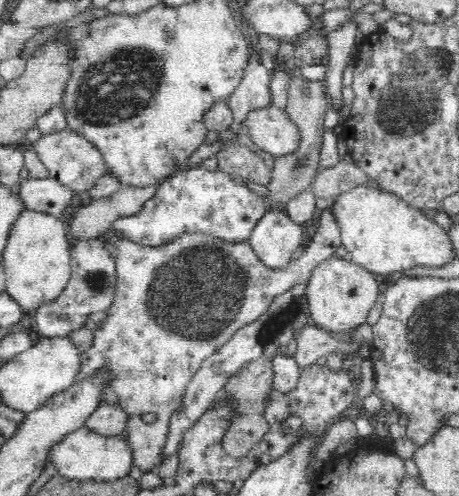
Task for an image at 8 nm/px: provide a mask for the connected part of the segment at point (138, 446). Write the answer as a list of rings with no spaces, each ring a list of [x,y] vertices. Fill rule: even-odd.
[[[338,197],[330,198],[327,201],[327,206],[324,210],[320,211],[321,216],[318,219],[318,230],[314,232],[313,236],[308,239],[306,248],[304,249],[300,257],[295,256],[288,263],[288,266],[284,268],[268,268],[264,266],[262,262],[258,260],[258,257],[254,254],[249,242],[242,244],[230,244],[218,241],[218,239],[210,238],[210,236],[183,236],[180,239],[176,239],[169,246],[160,247],[159,249],[150,250],[150,247],[136,247],[132,243],[122,242],[120,247],[117,248],[117,267],[119,280],[118,300],[116,304],[108,311],[109,317],[101,324],[100,329],[95,332],[95,341],[92,349],[83,351],[81,356],[81,371],[78,377],[86,376],[88,372],[91,372],[92,368],[98,368],[99,365],[112,365],[116,369],[116,373],[120,375],[120,378],[116,378],[116,383],[113,384],[113,391],[106,394],[106,402],[120,403],[124,407],[125,411],[129,413],[129,419],[127,422],[127,428],[124,432],[125,436],[128,436],[130,445],[134,448],[134,464],[140,468],[142,474],[156,473],[165,459],[165,447],[168,442],[169,424],[171,416],[173,415],[184,389],[187,384],[190,384],[190,379],[194,376],[195,371],[203,363],[203,360],[208,360],[214,353],[218,351],[225,342],[231,339],[234,331],[237,328],[252,320],[256,320],[262,312],[266,311],[266,308],[271,304],[274,296],[279,293],[285,292],[286,288],[292,288],[294,284],[300,284],[300,282],[309,282],[311,272],[321,262],[328,260],[334,256],[337,248],[341,245],[341,231],[340,225],[338,225],[338,212],[337,212]]]

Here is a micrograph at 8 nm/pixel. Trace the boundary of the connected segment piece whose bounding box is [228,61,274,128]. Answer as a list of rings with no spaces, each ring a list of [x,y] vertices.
[[[261,62],[247,63],[240,84],[228,98],[233,127],[238,128],[244,124],[249,112],[274,104],[271,82],[272,72]]]

